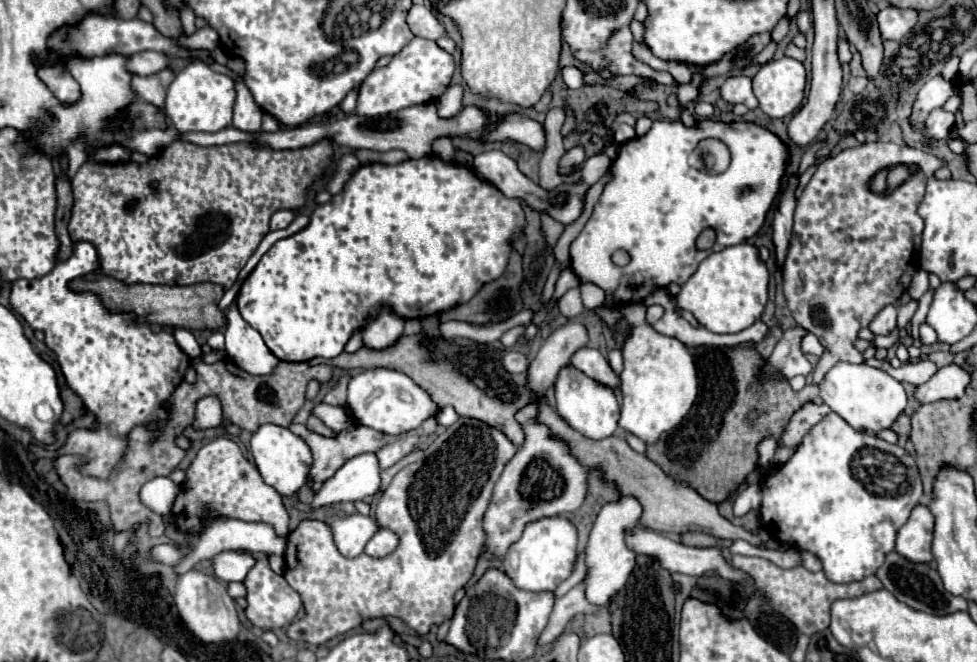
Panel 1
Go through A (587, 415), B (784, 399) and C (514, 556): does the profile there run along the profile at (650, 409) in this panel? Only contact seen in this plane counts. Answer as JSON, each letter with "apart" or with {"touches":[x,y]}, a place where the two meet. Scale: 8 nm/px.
{"A":{"touches":[619,418]},"B":{"touches":[691,405]},"C":"apart"}

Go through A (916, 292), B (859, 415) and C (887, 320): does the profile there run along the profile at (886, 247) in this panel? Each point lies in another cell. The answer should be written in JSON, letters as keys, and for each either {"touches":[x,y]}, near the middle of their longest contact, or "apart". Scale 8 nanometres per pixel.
{"A":{"touches":[912,278]},"B":{"touches":[835,364]},"C":{"touches":[881,310]}}

